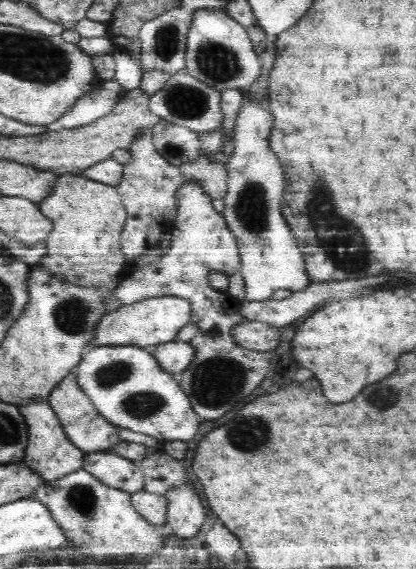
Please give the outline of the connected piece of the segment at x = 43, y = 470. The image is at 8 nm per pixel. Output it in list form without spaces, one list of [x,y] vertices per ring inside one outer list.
[[[48,397],[41,401],[27,402],[26,405],[19,406],[18,410],[28,425],[28,442],[23,463],[31,468],[32,473],[39,474],[40,481],[49,485],[82,468],[85,453],[67,438],[67,434],[63,431],[63,424],[51,409]]]

